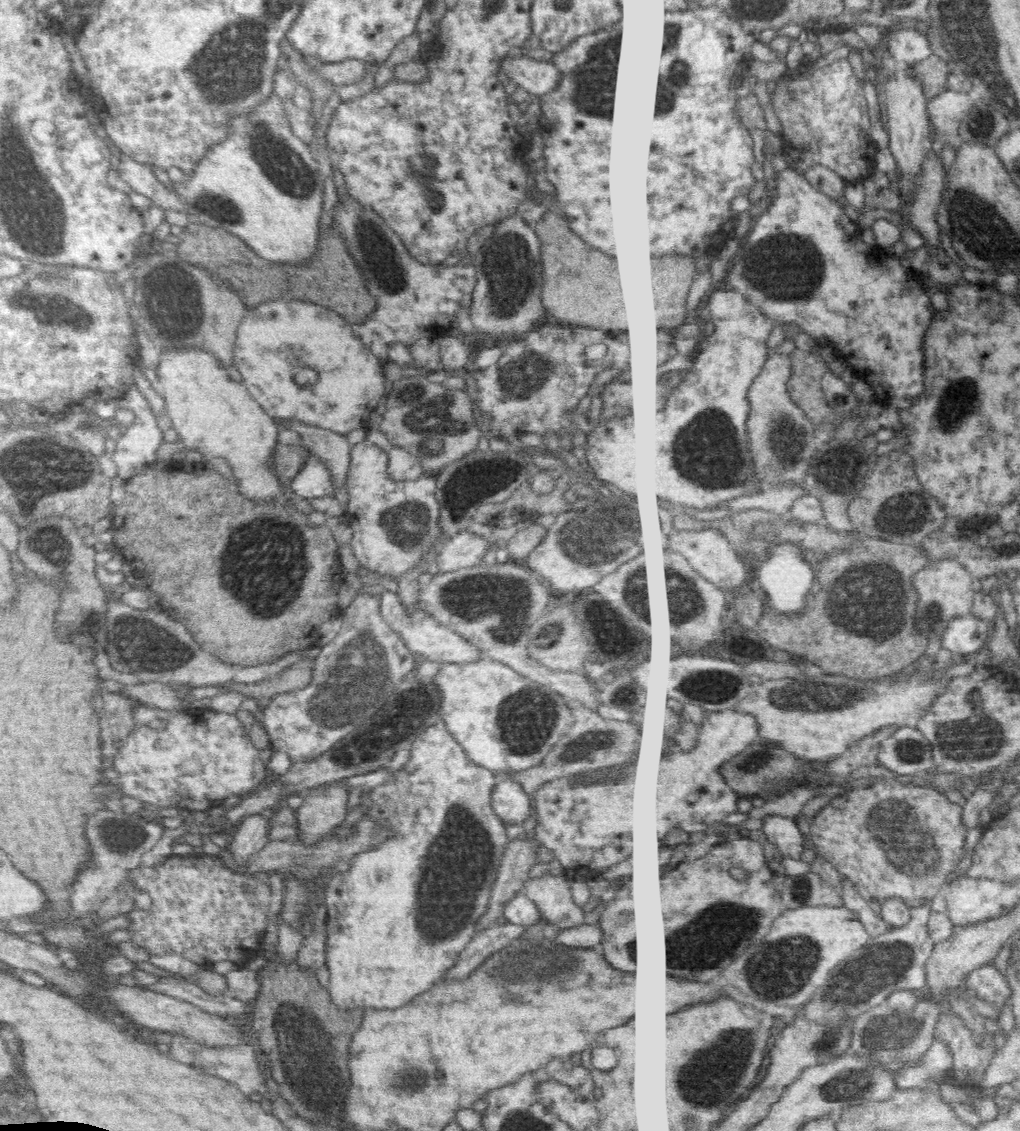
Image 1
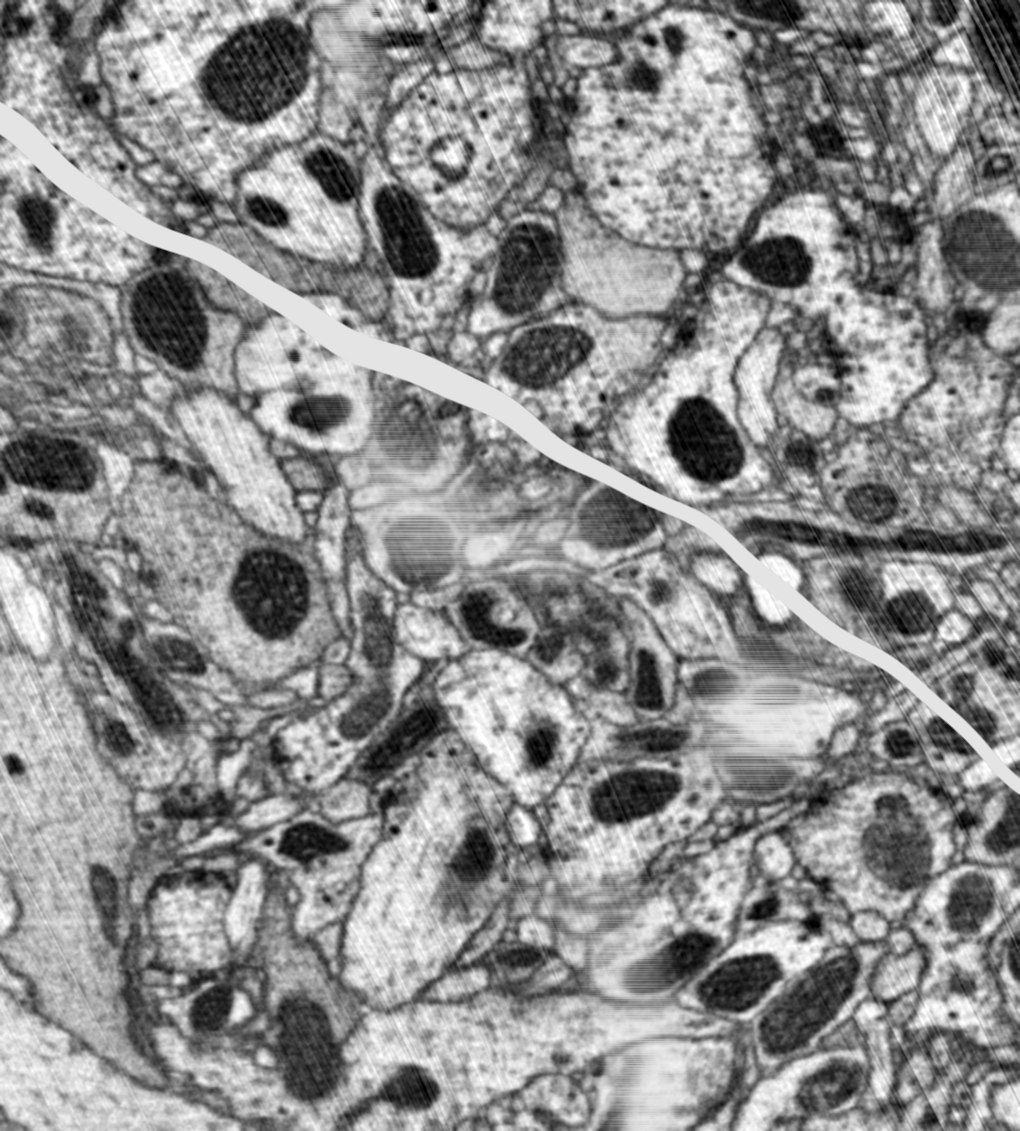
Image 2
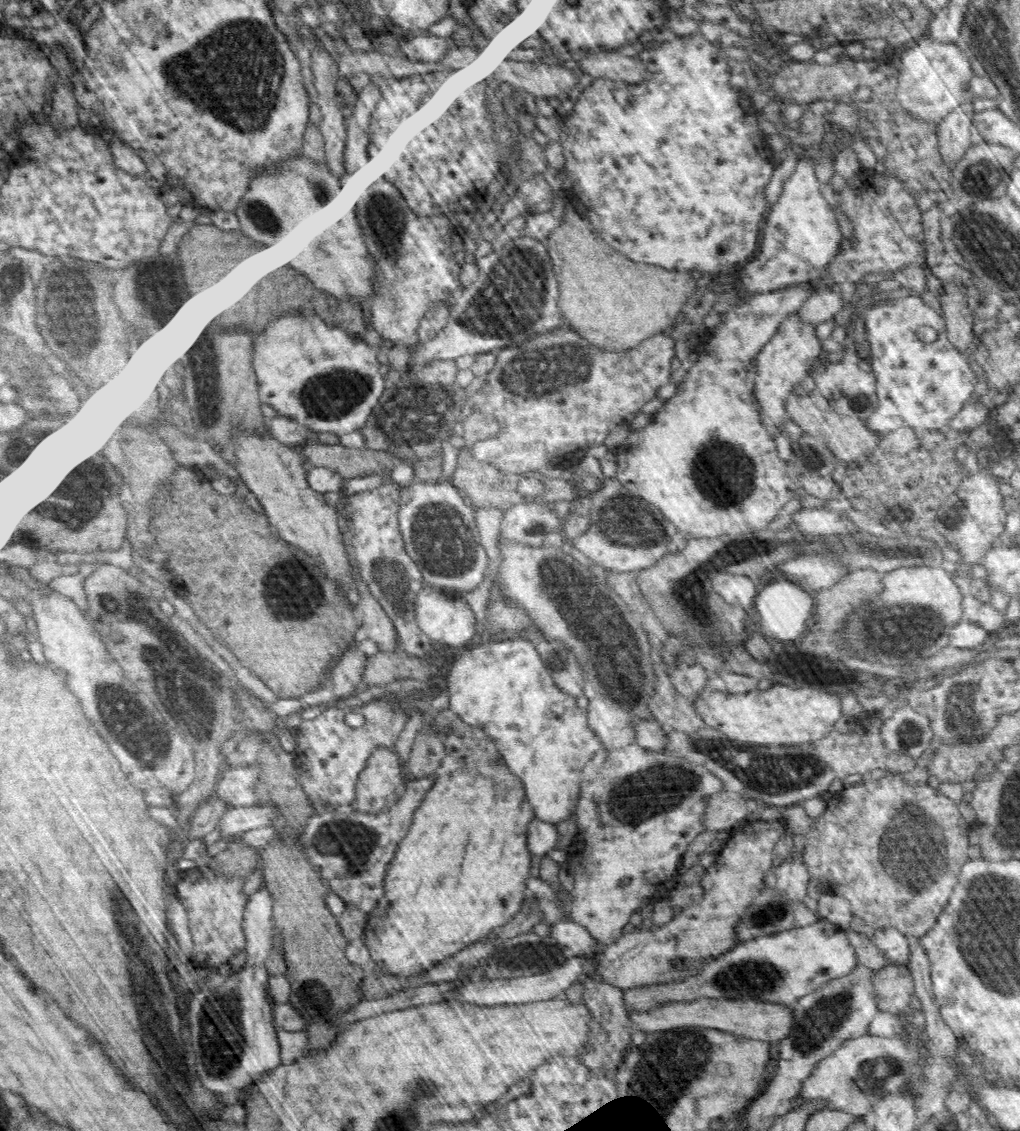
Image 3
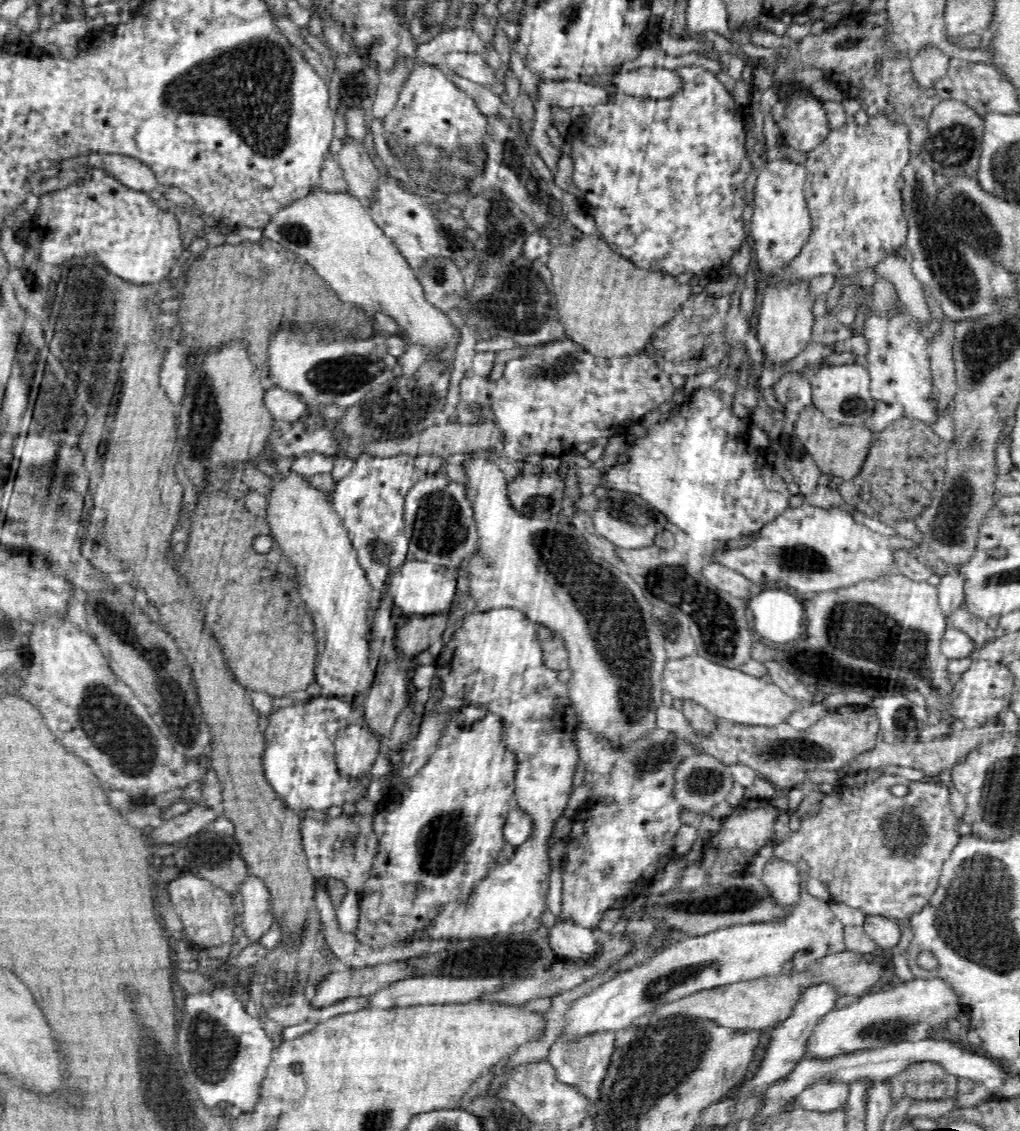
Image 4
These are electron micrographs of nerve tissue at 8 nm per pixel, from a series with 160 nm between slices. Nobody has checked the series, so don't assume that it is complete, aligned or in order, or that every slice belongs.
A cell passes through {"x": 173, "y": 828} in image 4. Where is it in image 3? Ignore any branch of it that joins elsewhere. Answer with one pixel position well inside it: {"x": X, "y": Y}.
{"x": 237, "y": 820}

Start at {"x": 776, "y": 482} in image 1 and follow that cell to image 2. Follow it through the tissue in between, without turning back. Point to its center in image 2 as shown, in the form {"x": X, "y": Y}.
{"x": 759, "y": 368}

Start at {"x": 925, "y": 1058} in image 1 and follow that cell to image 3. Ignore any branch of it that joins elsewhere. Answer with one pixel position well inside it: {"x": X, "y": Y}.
{"x": 985, "y": 974}

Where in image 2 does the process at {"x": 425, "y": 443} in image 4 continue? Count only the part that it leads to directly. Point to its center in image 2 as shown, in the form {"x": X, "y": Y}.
{"x": 305, "y": 475}

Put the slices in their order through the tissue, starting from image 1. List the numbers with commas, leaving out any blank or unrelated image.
1, 2, 3, 4

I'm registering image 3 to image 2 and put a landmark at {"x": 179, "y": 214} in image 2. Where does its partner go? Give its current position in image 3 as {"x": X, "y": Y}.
{"x": 168, "y": 208}

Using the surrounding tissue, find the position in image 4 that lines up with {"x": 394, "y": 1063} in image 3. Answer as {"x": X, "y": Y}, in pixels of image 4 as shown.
{"x": 379, "y": 1059}

